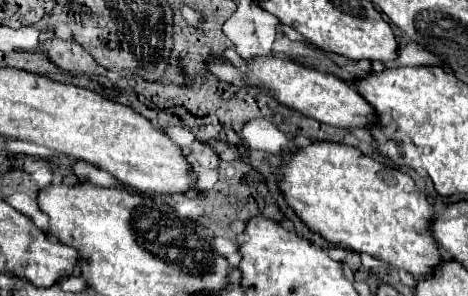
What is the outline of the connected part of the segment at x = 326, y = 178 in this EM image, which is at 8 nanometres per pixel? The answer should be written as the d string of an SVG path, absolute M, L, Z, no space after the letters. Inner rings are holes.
M312 143L312 145L308 145L306 149L296 151L296 153L288 155L288 157L284 157L282 161L284 161L284 169L282 169L280 191L284 193L286 201L288 201L290 207L296 211L296 215L298 215L312 231L320 233L324 239L328 239L328 241L332 241L332 243L338 243L338 245L342 245L342 247L354 249L354 251L358 251L358 253L368 253L368 255L372 255L372 257L376 257L376 259L380 259L380 261L384 261L384 263L388 263L388 265L392 265L392 267L396 267L396 269L404 269L406 273L414 275L416 279L428 277L430 271L434 271L434 269L442 263L440 247L438 247L436 239L432 237L432 223L434 223L434 219L436 219L436 211L434 211L434 207L428 203L428 195L414 185L414 179L412 179L410 175L406 175L406 173L402 173L402 171L398 171L398 169L392 169L392 167L388 167L388 165L384 165L384 163L374 161L372 157L364 155L362 151L358 151L358 149L354 149L354 147L338 145L338 143Z

